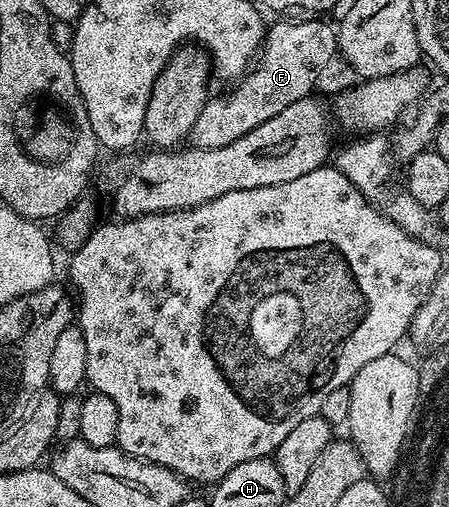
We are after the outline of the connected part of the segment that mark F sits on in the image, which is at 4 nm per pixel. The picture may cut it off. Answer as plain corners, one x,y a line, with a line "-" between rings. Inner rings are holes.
281,18
278,24
270,23
265,33
265,43
261,46
259,59
255,67
246,72
226,96
217,96
214,100
206,99
197,109
197,121
189,131
188,143
198,148
215,150
219,146
227,146
235,142
235,138
243,138
243,134
255,130
255,126
267,122
267,118
275,118
291,102
299,102
310,95
321,76
321,71
338,55
337,33
334,25
324,24
321,18

